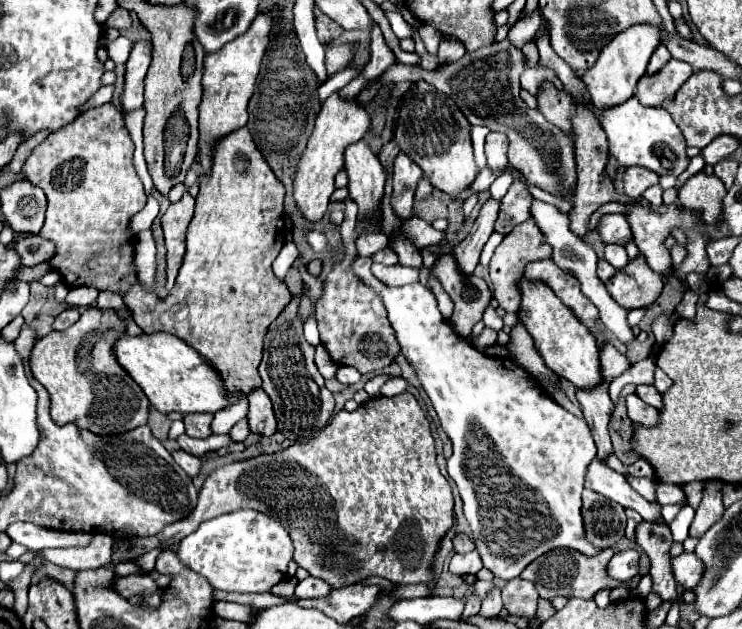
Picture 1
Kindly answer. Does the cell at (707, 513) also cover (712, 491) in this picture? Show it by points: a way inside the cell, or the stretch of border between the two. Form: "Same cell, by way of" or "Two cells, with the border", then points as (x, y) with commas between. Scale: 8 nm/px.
Same cell, by way of (710, 502)

